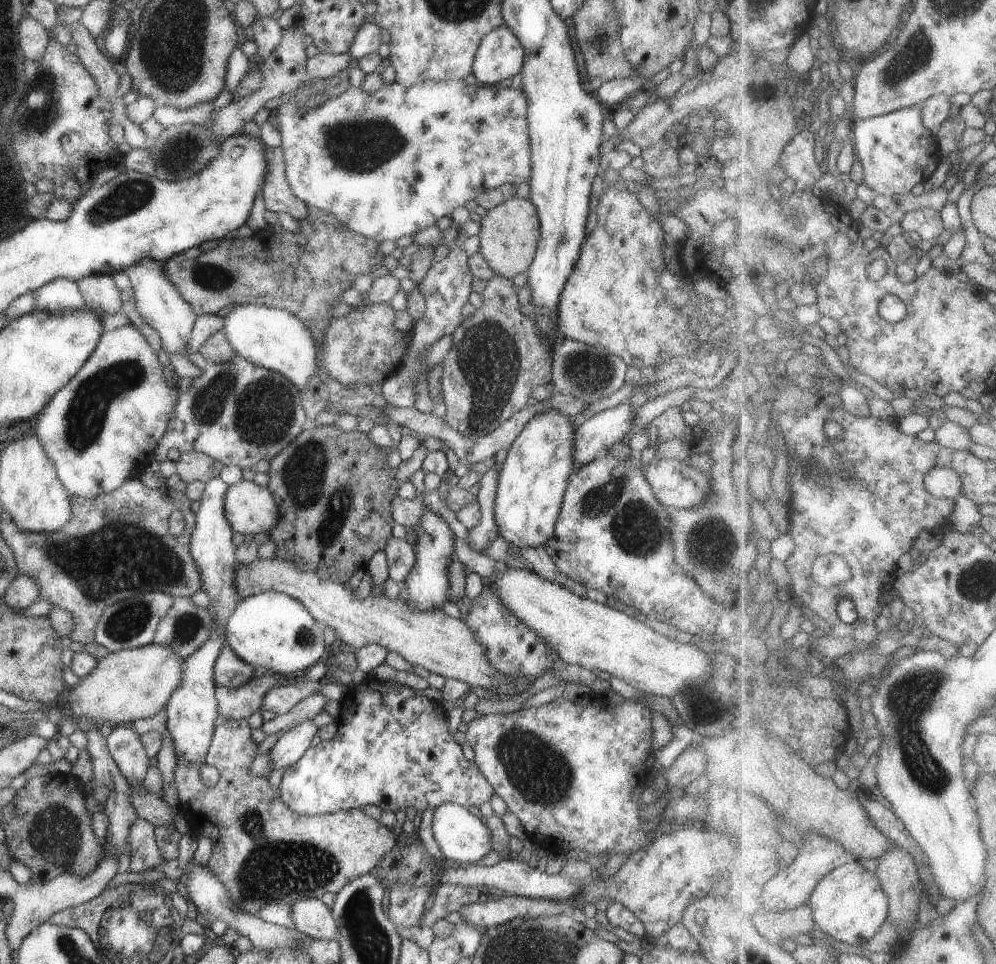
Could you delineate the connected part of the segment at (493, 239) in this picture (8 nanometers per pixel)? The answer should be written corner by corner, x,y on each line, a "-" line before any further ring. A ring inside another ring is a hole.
512,196
492,207
481,219
481,230
478,234
481,242
479,253
496,275
513,279
517,274
529,270
537,251
540,235
541,228
534,204
528,199

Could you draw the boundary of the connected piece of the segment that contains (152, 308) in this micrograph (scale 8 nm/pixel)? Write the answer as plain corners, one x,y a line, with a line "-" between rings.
146,259
128,267
125,272
134,289
136,310
158,332
162,351
168,355
183,354
186,356
184,352
187,350
198,315
194,312
193,306
182,298
174,283
169,281
163,264

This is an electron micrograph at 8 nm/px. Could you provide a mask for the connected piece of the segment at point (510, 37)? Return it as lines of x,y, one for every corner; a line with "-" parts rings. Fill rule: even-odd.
504,24
489,32
479,44
479,50
475,54
471,72
476,77
478,84
484,86
498,85
501,80
516,76
521,71
526,56
524,48
518,37

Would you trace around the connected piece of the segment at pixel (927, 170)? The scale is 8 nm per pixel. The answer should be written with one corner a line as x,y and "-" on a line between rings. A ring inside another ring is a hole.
922,105
854,120
853,137
865,171
862,184
873,188
878,196
910,194
916,184
925,183
934,176
944,158
938,133
925,125

